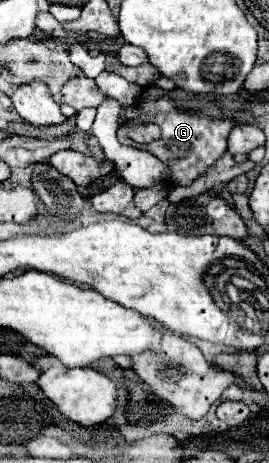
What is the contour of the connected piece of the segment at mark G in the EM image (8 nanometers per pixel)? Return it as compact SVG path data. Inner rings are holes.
M162 96L154 102L144 102L144 104L136 104L136 108L140 110L138 122L154 122L160 126L162 130L162 138L158 142L152 144L136 144L132 142L122 126L118 128L118 142L124 146L136 146L136 148L144 148L150 154L154 154L156 158L160 158L168 170L170 170L170 180L174 184L192 184L200 174L204 174L208 170L208 166L212 166L224 152L226 152L226 142L228 142L228 134L234 128L234 122L230 118L208 118L200 112L194 110L182 110L176 108L170 98Z

